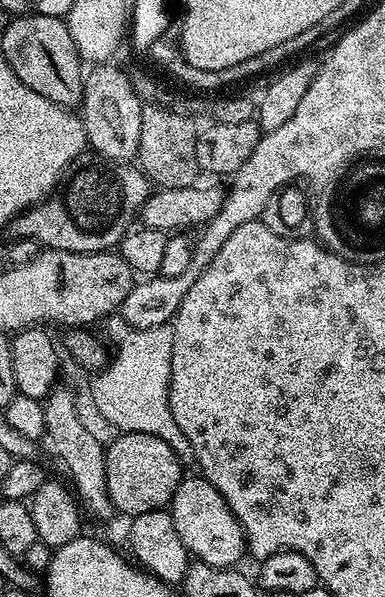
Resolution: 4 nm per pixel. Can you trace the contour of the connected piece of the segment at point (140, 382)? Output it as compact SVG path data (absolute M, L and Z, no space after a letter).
M119 317L107 320L107 342L116 346L106 366L95 372L92 379L92 403L96 411L117 432L150 433L150 437L162 437L179 457L181 464L195 464L194 449L186 441L186 433L174 425L174 417L168 408L168 378L174 349L174 333L171 326L154 329L134 329Z

